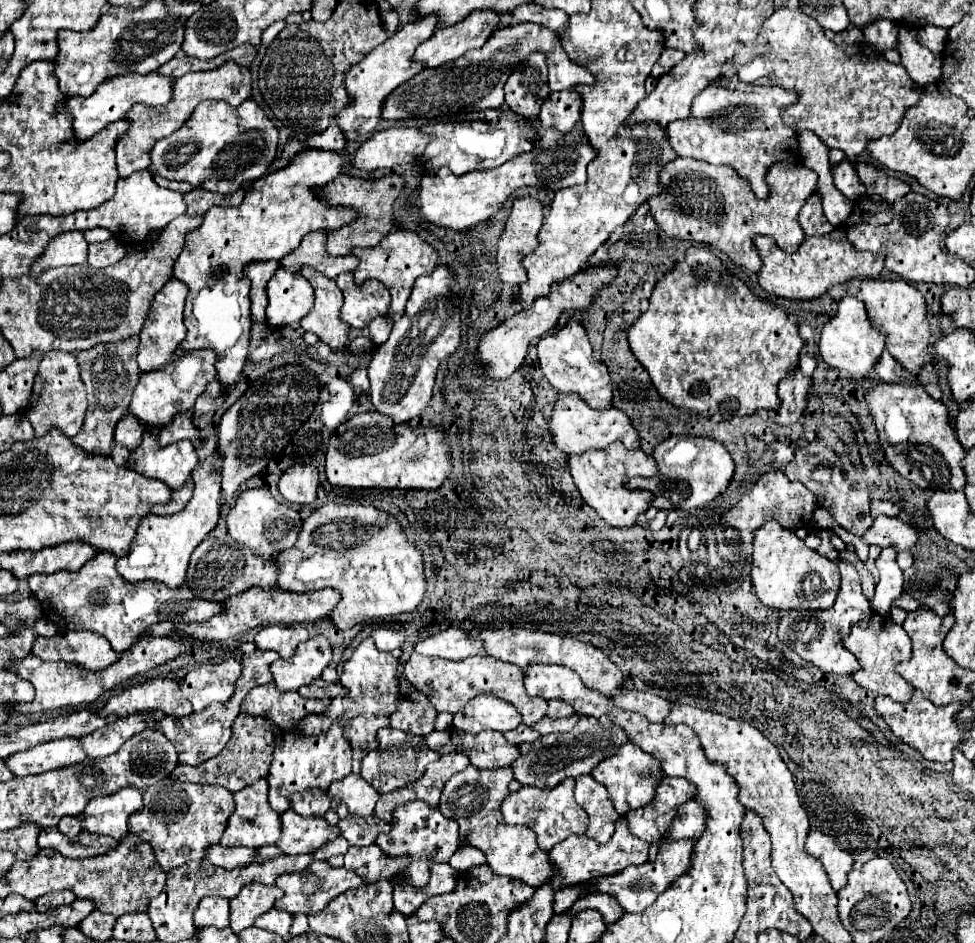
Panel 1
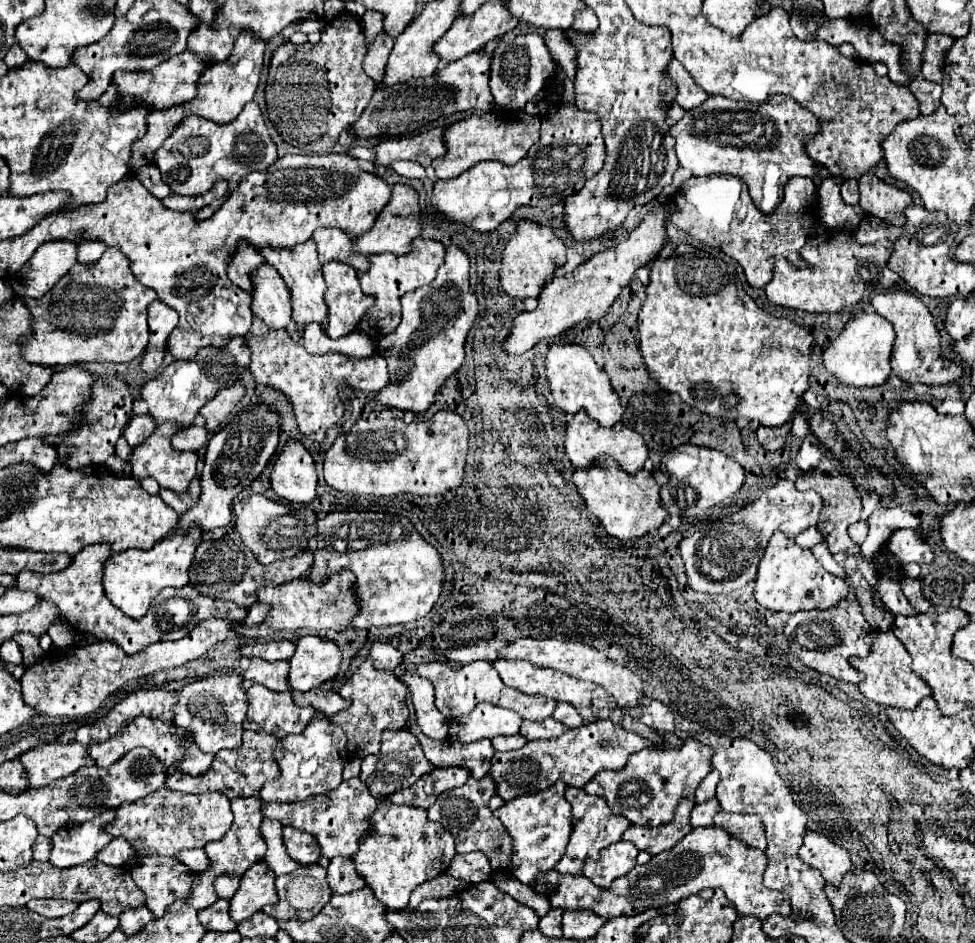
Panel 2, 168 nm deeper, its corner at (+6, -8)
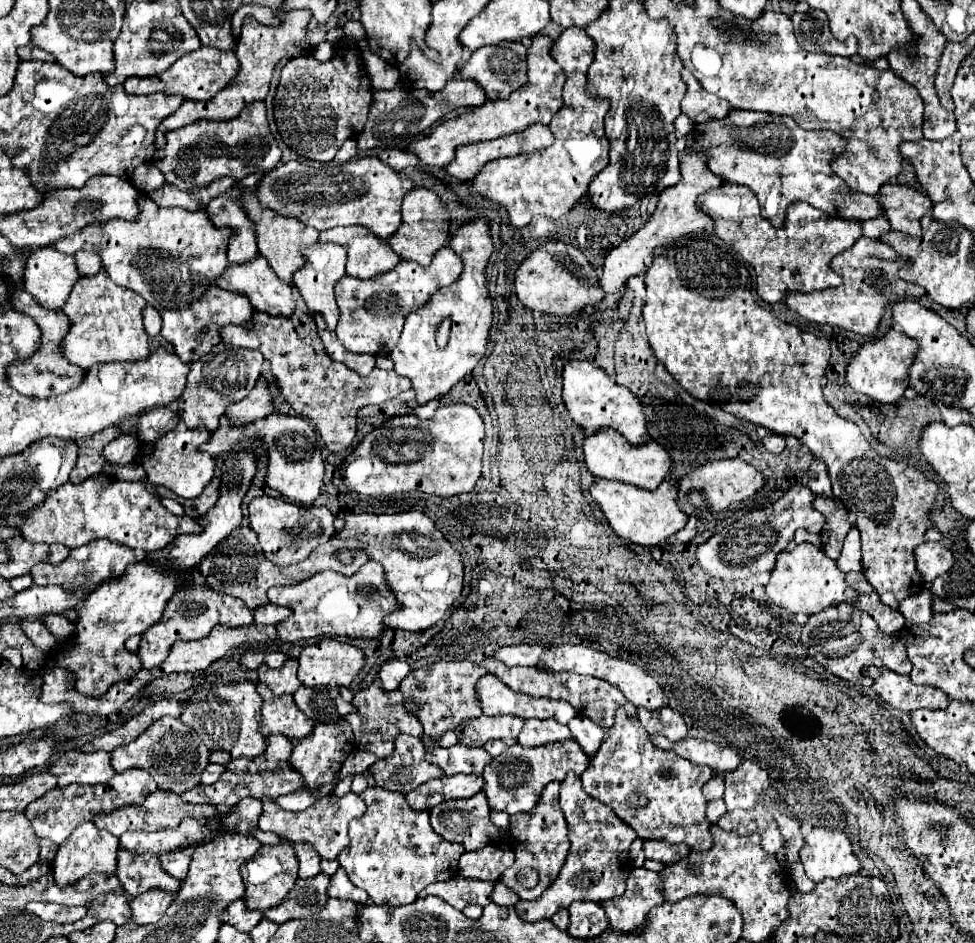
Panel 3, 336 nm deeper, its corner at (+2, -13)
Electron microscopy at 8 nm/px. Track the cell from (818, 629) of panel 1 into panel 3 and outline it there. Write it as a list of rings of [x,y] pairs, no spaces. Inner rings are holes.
[[[841,603],[837,607],[825,609],[817,615],[811,615],[807,625],[803,627],[801,641],[805,647],[809,647],[819,659],[819,663],[829,669],[833,675],[847,679],[852,683],[859,683],[871,687],[874,683],[872,678],[866,677],[861,673],[863,669],[875,665],[875,667],[887,667],[895,673],[909,675],[913,665],[907,657],[907,647],[903,635],[885,635],[879,631],[875,619],[867,615],[865,611],[855,609],[853,603]]]

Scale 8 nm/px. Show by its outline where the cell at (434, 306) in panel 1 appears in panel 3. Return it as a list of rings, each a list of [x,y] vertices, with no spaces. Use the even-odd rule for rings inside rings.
[[[475,217],[465,221],[451,235],[451,249],[465,263],[461,279],[457,279],[457,283],[451,283],[449,287],[443,287],[443,291],[437,291],[437,295],[429,299],[429,307],[425,307],[425,311],[413,311],[411,315],[407,315],[401,339],[397,347],[391,351],[397,375],[411,379],[419,405],[425,405],[431,399],[445,397],[457,381],[461,381],[467,373],[475,369],[475,365],[485,355],[489,341],[489,329],[493,321],[493,301],[489,297],[485,281],[485,267],[491,253],[495,251],[491,241],[491,219]],[[445,315],[453,319],[453,327],[447,347],[439,349],[435,345],[433,331],[437,331],[437,323]]]

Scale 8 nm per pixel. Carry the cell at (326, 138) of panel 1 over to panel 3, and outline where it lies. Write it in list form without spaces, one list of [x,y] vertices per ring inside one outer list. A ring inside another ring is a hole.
[[[382,149],[378,153],[378,158],[397,172],[402,171],[409,166],[418,166],[420,163],[415,154],[400,149]]]

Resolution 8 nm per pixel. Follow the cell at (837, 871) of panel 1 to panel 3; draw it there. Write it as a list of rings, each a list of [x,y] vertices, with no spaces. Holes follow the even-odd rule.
[[[813,827],[805,835],[805,845],[799,849],[799,859],[811,881],[819,883],[825,877],[857,873],[861,863],[853,853],[853,845],[843,831]]]

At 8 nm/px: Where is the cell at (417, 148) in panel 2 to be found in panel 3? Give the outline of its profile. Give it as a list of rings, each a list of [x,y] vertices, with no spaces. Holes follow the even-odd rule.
[[[535,35],[531,39],[531,45],[527,49],[527,83],[523,87],[511,91],[507,99],[487,99],[483,105],[469,109],[453,119],[443,121],[441,125],[437,125],[437,129],[433,133],[410,143],[405,150],[415,153],[423,165],[445,167],[455,159],[455,149],[459,145],[479,143],[479,141],[487,141],[487,139],[499,139],[503,135],[521,131],[529,123],[545,123],[547,125],[553,119],[553,115],[563,107],[561,89],[565,85],[565,73],[551,57],[553,43],[555,41],[545,35]]]

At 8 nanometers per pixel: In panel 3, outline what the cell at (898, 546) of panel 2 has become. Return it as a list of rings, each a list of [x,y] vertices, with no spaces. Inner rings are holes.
[[[923,543],[917,547],[917,569],[925,579],[925,587],[931,587],[931,581],[939,575],[945,575],[955,565],[955,555],[943,543]]]

